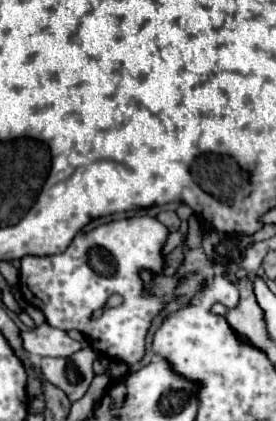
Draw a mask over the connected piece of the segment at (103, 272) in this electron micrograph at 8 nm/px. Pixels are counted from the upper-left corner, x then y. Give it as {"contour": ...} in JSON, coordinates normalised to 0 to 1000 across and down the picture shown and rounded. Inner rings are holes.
{"contour":[[[518,511],[402,525],[322,553],[286,553],[221,606],[83,610],[69,658],[83,710],[127,729],[141,715],[141,734],[185,777],[228,786],[279,781],[322,805],[322,819],[351,838],[489,867],[525,843],[525,805],[547,762],[605,724],[554,691],[533,691],[504,648],[518,639],[569,653],[591,648],[591,582],[605,558],[612,544],[591,530]],[[409,696],[446,705],[438,729],[380,724]]]}

